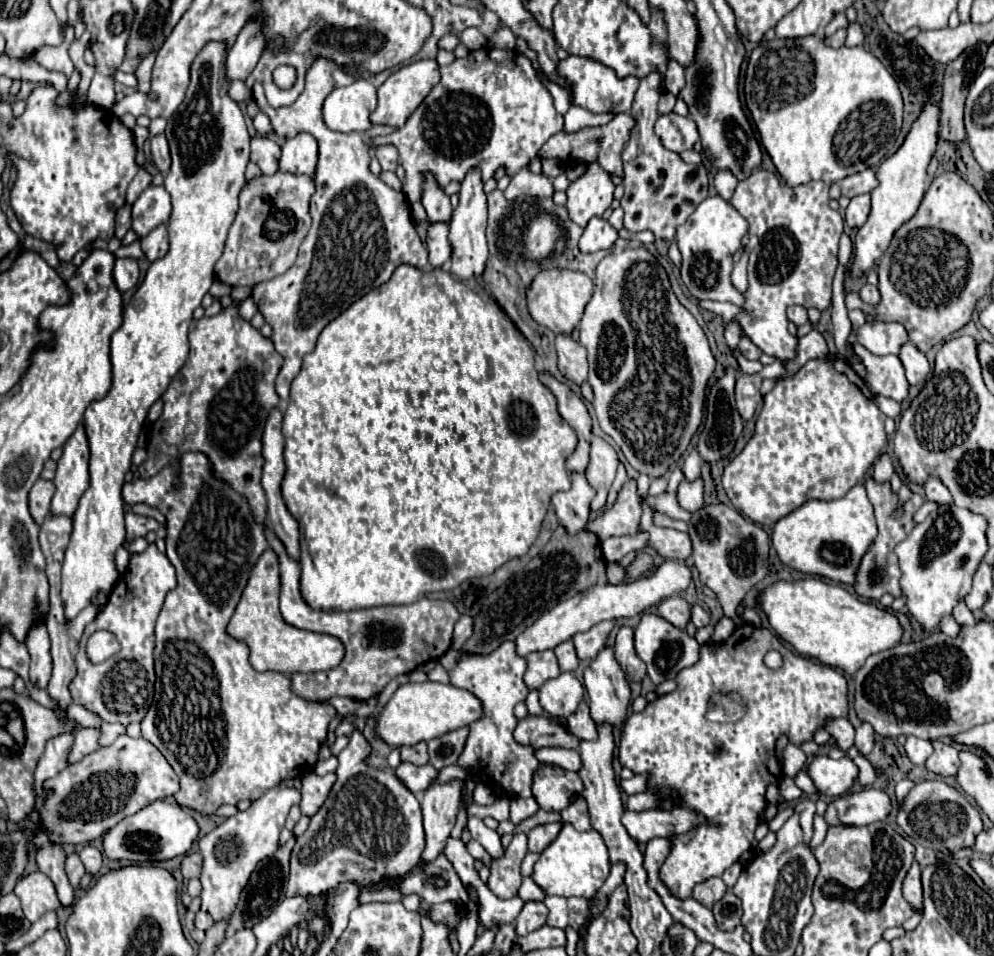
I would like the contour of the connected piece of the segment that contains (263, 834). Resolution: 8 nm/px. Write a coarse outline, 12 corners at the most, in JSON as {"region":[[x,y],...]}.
{"region":[[271,788],[199,840],[201,910],[231,918],[299,788]]}

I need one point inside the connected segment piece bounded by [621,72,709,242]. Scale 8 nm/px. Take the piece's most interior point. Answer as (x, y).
(661, 191)

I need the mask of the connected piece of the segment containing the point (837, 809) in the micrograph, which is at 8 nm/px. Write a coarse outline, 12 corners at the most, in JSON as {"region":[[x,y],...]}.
{"region":[[877,788],[835,798],[829,826],[885,820],[891,798]]}

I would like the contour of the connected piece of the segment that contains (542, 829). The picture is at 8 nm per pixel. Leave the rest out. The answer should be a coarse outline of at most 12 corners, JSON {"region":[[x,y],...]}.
{"region":[[561,822],[535,826],[529,852],[543,852],[559,834]]}

